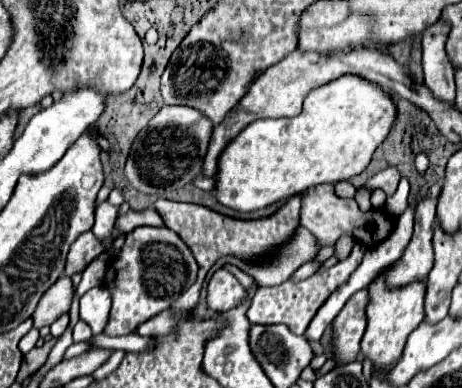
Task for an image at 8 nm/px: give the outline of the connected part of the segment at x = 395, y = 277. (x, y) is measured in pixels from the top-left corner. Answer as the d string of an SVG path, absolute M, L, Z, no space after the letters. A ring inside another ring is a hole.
M424 198L414 212L414 234L404 254L388 268L386 288L402 288L410 282L424 282L434 266L432 228L436 222L436 200Z

